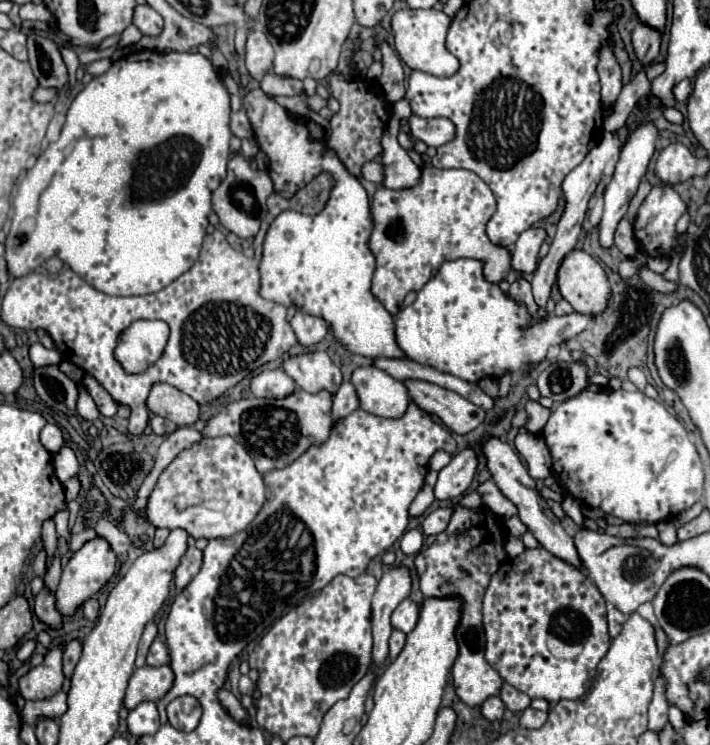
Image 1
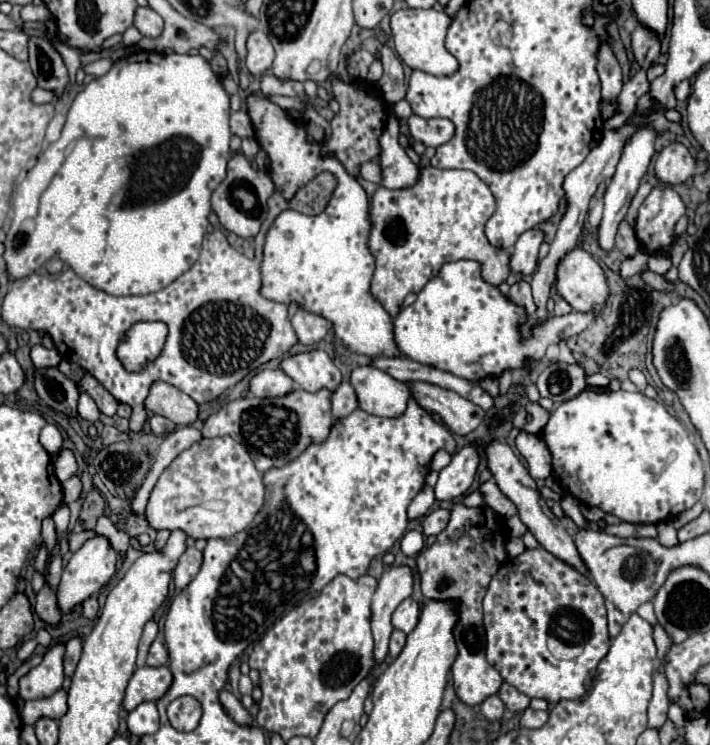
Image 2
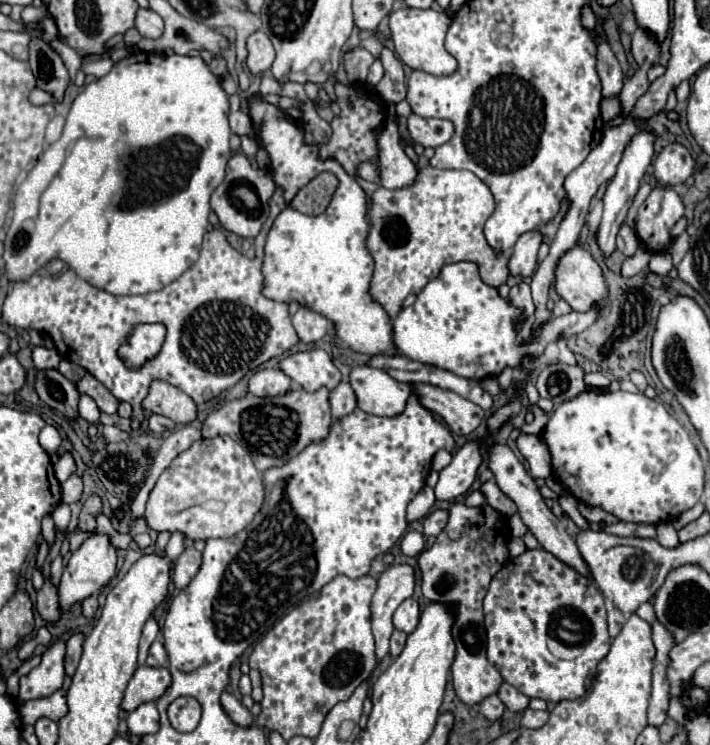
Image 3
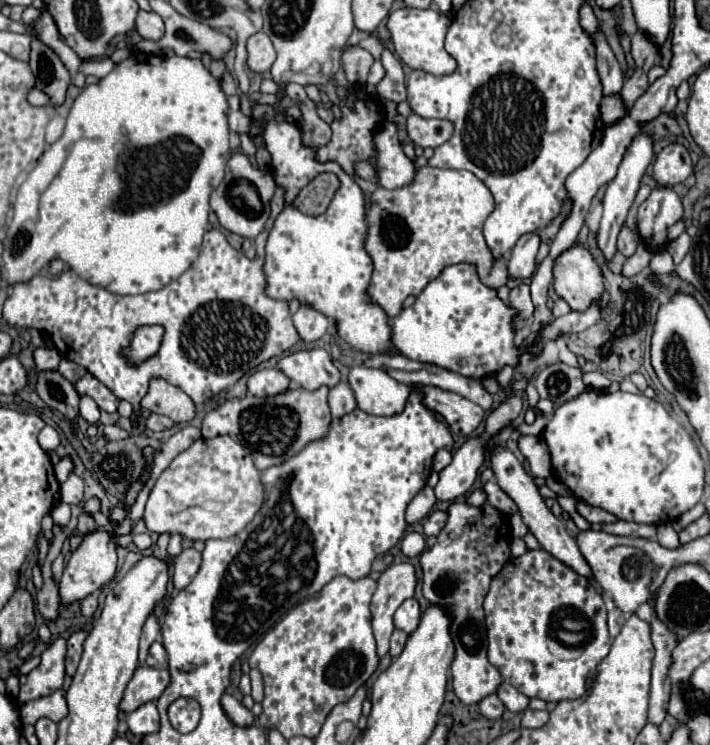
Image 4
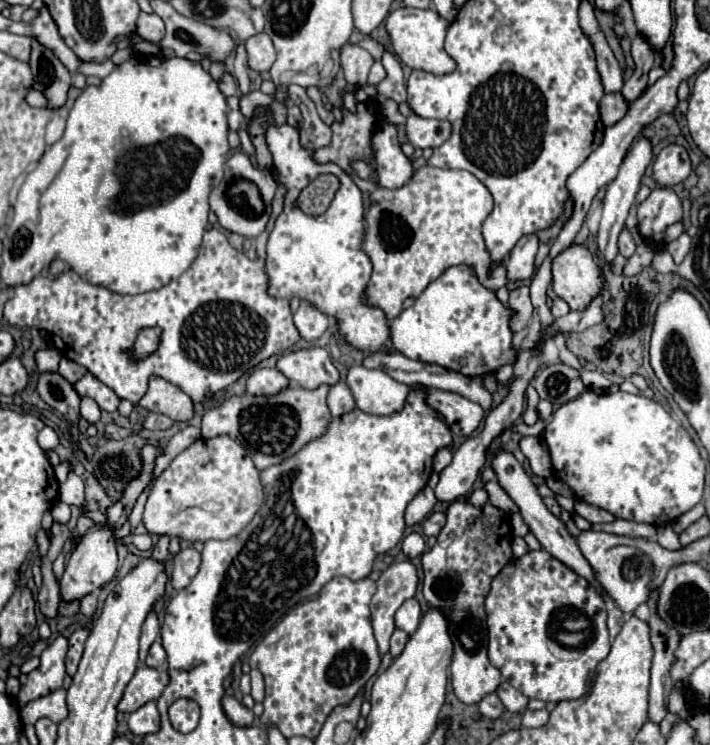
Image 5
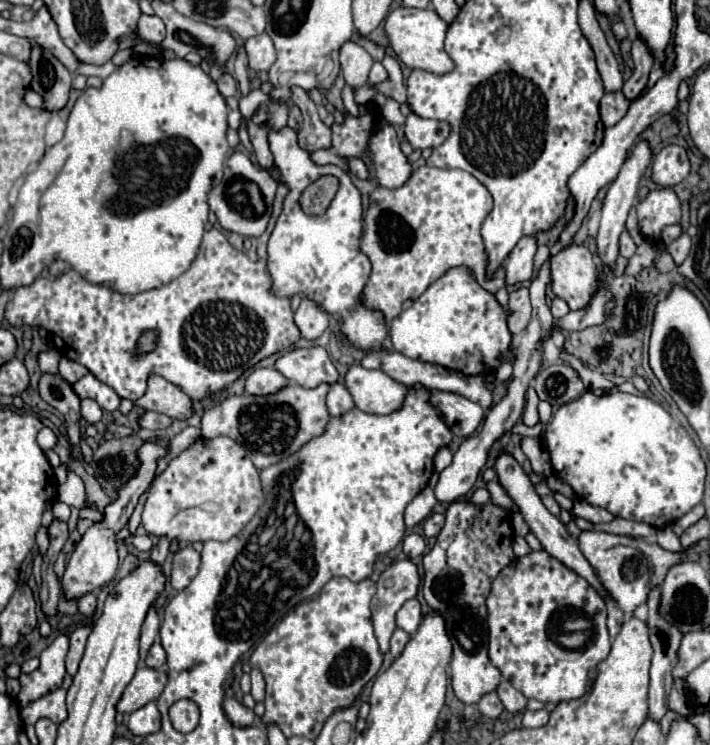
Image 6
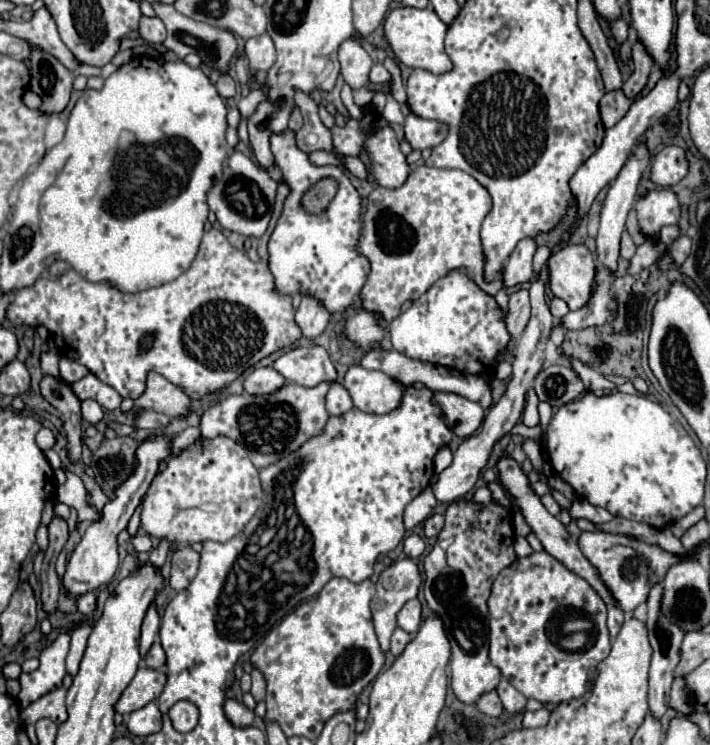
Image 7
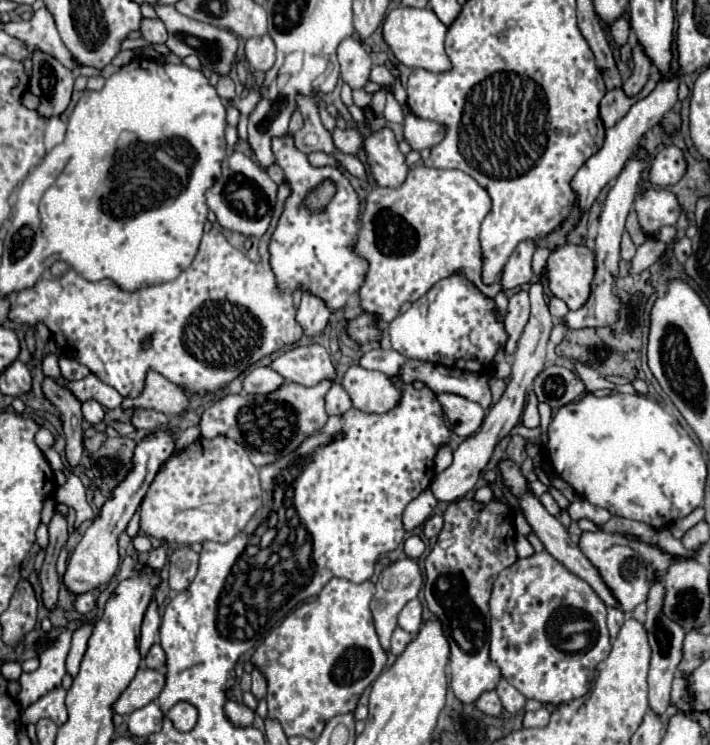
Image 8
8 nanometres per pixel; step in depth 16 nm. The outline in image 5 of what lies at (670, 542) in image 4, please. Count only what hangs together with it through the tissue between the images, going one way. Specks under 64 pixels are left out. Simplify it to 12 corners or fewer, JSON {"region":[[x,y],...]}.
{"region":[[670,526],[658,528],[658,544],[666,550],[682,548]]}

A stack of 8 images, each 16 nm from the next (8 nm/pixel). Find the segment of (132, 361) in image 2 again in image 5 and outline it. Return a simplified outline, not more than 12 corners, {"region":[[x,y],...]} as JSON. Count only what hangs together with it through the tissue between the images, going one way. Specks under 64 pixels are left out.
{"region":[[142,330],[134,344],[134,356],[142,358],[158,346],[160,330]]}

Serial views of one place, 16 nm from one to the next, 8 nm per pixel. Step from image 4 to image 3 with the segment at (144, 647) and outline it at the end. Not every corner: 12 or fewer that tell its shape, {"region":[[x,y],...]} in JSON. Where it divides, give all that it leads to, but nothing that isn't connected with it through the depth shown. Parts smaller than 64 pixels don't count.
{"region":[[148,618],[140,638],[138,664],[144,664],[150,644],[156,640],[160,628],[156,618]]}

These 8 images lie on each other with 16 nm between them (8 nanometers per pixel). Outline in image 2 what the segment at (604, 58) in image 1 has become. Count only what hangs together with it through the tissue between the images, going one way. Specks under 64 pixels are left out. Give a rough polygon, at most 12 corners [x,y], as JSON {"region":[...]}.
{"region":[[604,40],[598,48],[598,74],[604,100],[618,98],[622,70]]}

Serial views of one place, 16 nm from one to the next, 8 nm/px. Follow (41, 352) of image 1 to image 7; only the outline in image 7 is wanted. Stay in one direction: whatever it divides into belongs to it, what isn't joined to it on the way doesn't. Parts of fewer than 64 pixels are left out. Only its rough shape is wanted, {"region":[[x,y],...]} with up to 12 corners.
{"region":[[42,354],[42,372],[48,376],[60,376],[58,354]]}

